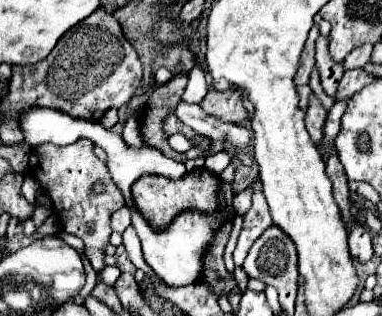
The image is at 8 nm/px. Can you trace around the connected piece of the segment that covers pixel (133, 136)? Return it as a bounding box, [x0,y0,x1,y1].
[122,117,146,147]

